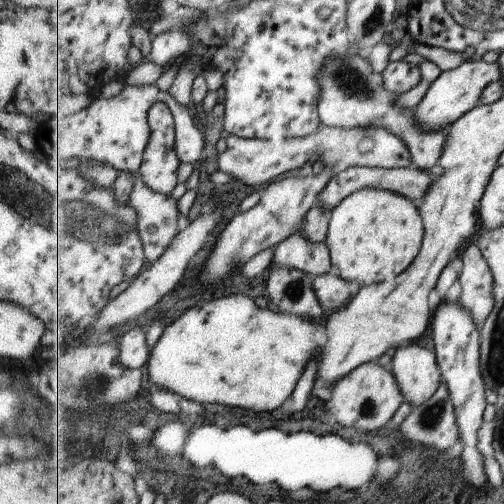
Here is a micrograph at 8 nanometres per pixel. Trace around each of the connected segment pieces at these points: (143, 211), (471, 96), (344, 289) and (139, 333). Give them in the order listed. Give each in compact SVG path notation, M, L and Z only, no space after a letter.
M133 173L133 193L129 206L133 206L138 213L138 232L142 237L142 244L146 250L146 259L155 263L167 251L175 236L184 227L184 218L179 210L179 202L173 196L159 194L151 190L149 184L143 181L139 174Z
M465 62L459 68L451 71L443 71L441 76L432 83L431 89L427 92L425 100L414 109L415 120L425 132L448 132L459 120L466 116L471 110L479 106L479 100L486 91L489 84L500 80L502 69L497 62Z
M336 271L317 276L314 281L314 290L318 294L323 308L333 312L347 306L351 298L351 286Z
M137 326L128 331L121 339L119 348L119 362L131 370L146 369L150 358L149 348L147 348L146 328Z

